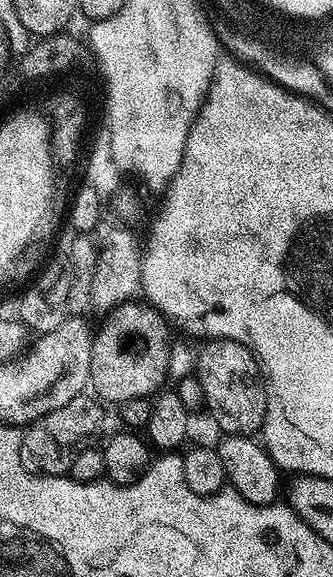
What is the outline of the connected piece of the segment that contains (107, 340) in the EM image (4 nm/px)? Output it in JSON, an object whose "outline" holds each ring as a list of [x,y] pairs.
{"outline":[[[137,303],[119,304],[93,339],[89,383],[102,401],[110,400],[114,406],[120,406],[131,398],[152,397],[162,387],[160,384],[164,382],[165,375],[171,371],[171,339],[169,328],[165,325],[166,317],[148,303]]]}

